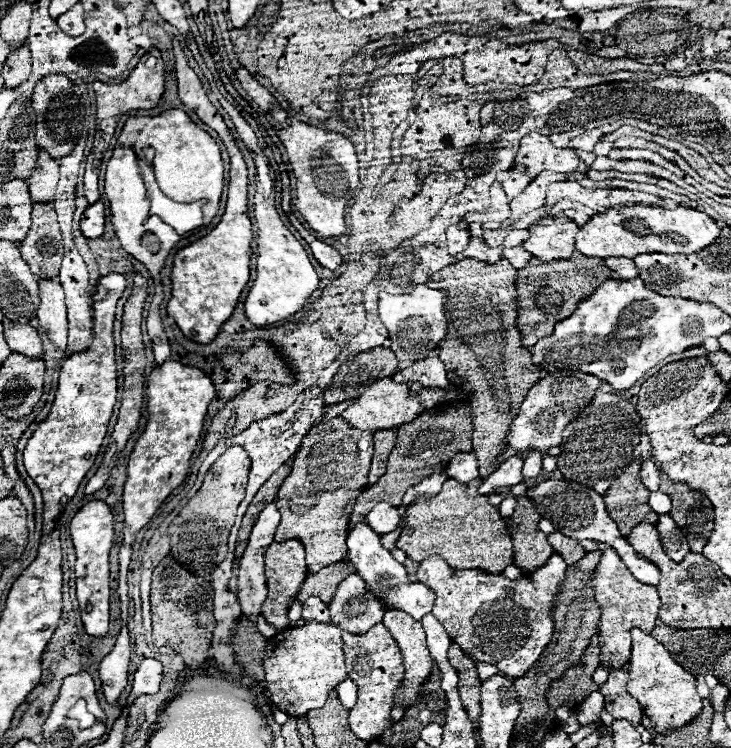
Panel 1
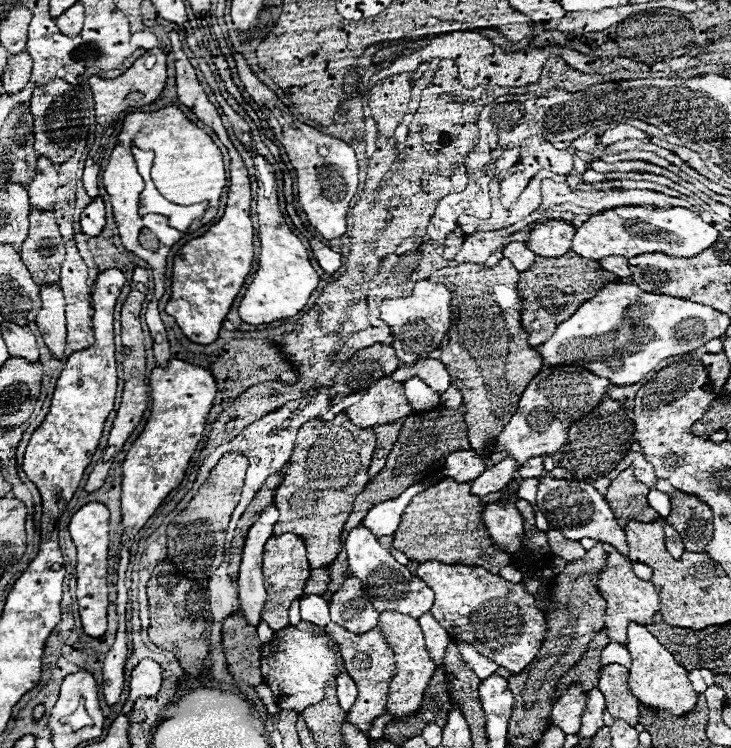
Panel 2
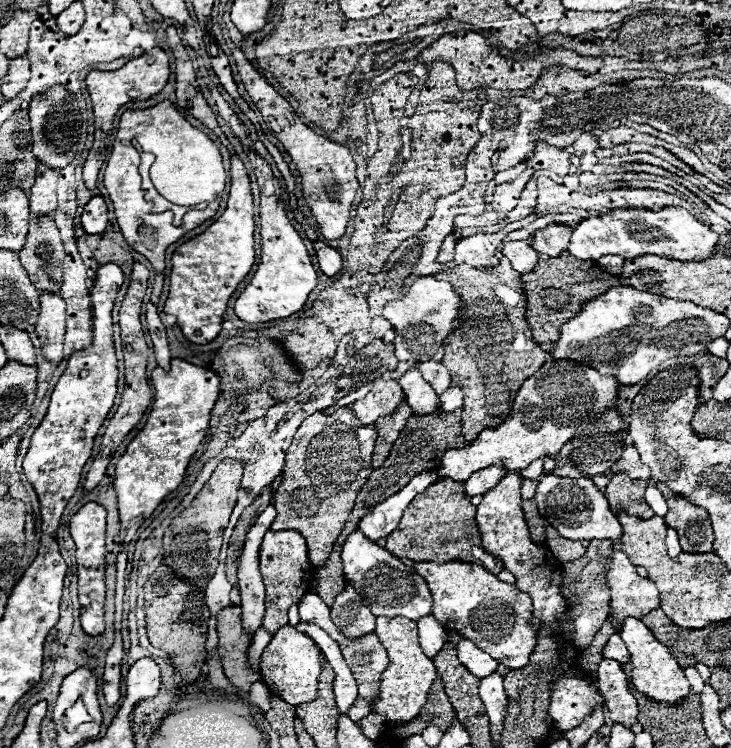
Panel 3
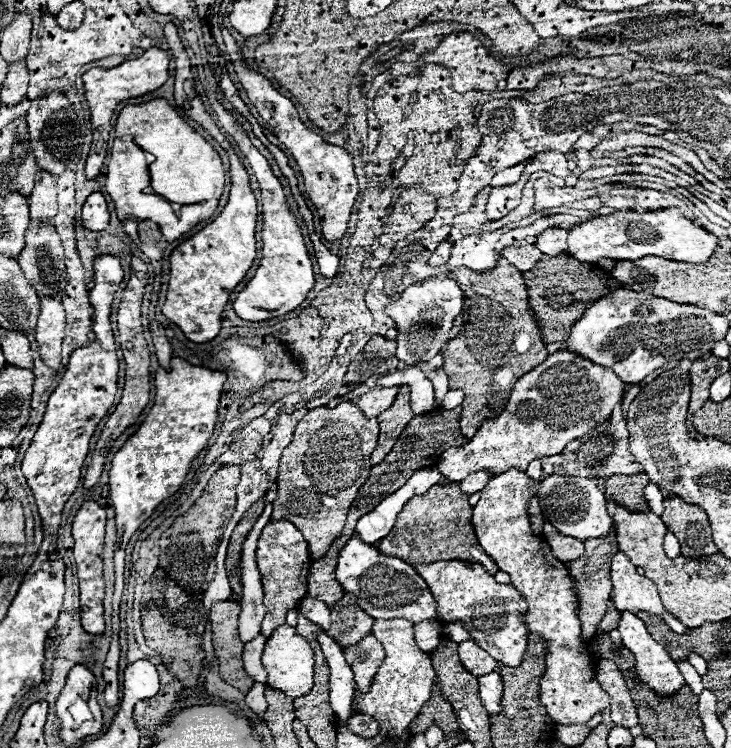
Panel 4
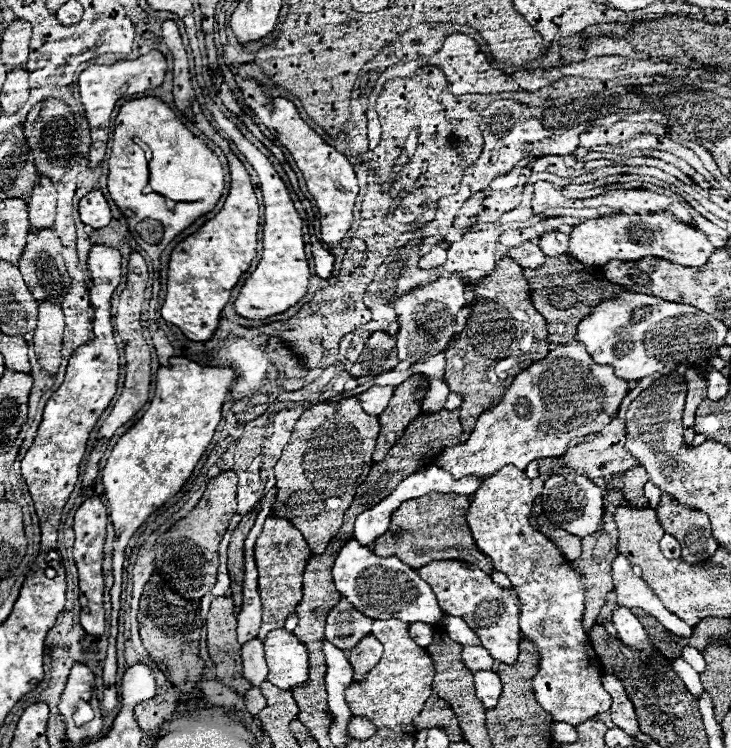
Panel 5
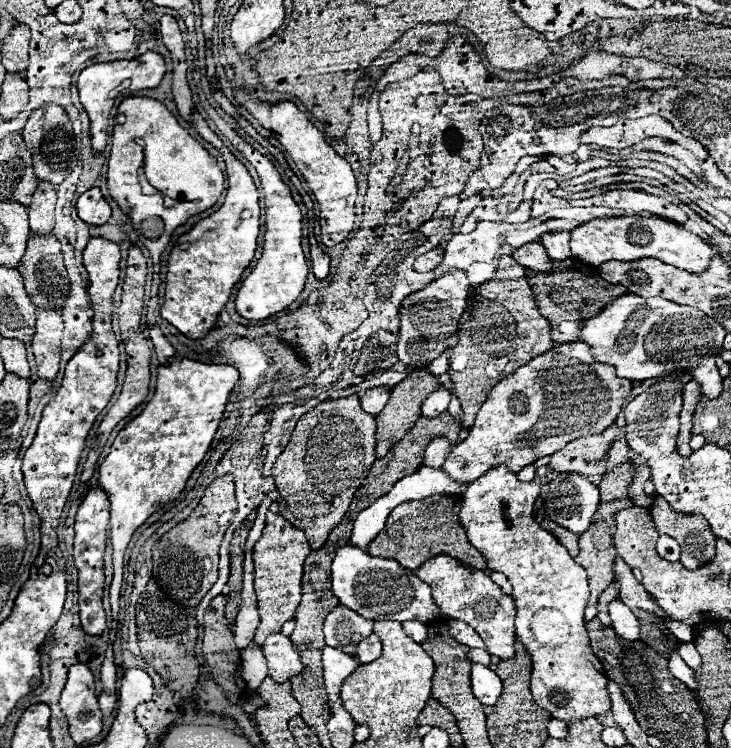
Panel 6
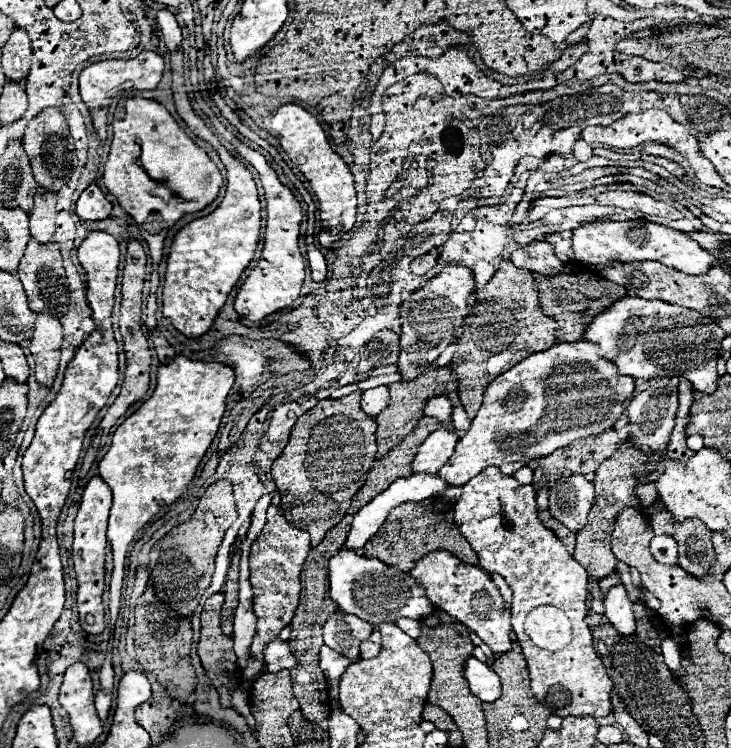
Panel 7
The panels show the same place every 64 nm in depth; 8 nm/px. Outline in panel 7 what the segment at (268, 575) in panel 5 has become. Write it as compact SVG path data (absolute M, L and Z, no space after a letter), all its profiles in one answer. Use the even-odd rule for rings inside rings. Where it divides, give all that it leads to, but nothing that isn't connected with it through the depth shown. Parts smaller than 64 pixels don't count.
M268 506L268 520L250 548L250 584L254 590L254 614L258 620L250 656L264 662L266 644L290 624L300 598L300 570L310 550L310 534L286 522L278 506Z

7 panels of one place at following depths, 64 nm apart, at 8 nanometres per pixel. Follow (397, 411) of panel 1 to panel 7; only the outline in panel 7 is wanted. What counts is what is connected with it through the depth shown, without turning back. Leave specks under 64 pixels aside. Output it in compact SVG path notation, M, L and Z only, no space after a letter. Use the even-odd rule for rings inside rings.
M378 386L378 388L372 388L372 390L366 390L362 394L362 410L368 414L368 416L378 416L378 412L382 412L388 404L390 396L388 396L388 386Z

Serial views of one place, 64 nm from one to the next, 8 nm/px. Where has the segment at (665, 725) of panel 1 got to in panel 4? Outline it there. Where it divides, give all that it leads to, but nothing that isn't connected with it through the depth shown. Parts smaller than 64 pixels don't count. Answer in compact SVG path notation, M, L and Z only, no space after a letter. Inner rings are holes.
M622 612L620 614L620 622L618 622L618 632L622 634L622 644L632 650L634 654L634 660L636 660L636 674L638 678L648 684L654 692L658 692L660 696L670 696L672 692L680 690L684 686L684 678L676 666L676 662L668 656L668 652L664 650L662 644L658 644L646 630L644 622L634 616L632 612Z

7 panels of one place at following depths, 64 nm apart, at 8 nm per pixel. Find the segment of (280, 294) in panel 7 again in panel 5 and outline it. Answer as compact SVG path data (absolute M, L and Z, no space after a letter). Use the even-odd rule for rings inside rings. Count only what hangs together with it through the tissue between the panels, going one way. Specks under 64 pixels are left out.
M212 106L212 116L218 124L218 128L236 144L236 148L248 158L252 168L258 174L258 184L262 190L264 198L264 250L262 250L262 260L256 266L256 270L246 278L244 286L240 288L240 294L234 302L234 308L240 316L248 320L264 320L268 316L286 312L290 306L294 306L308 290L308 278L310 278L310 268L306 262L304 254L304 240L302 240L302 218L298 210L294 208L294 202L286 190L286 184L270 164L270 160L258 152L256 146L252 146L240 132L238 128L216 108Z

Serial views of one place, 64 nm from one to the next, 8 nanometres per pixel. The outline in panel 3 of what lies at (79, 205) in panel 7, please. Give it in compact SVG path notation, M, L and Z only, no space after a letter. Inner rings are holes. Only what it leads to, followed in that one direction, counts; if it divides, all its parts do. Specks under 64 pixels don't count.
M92 196L82 212L82 228L88 234L102 234L108 226L108 208L102 196Z

